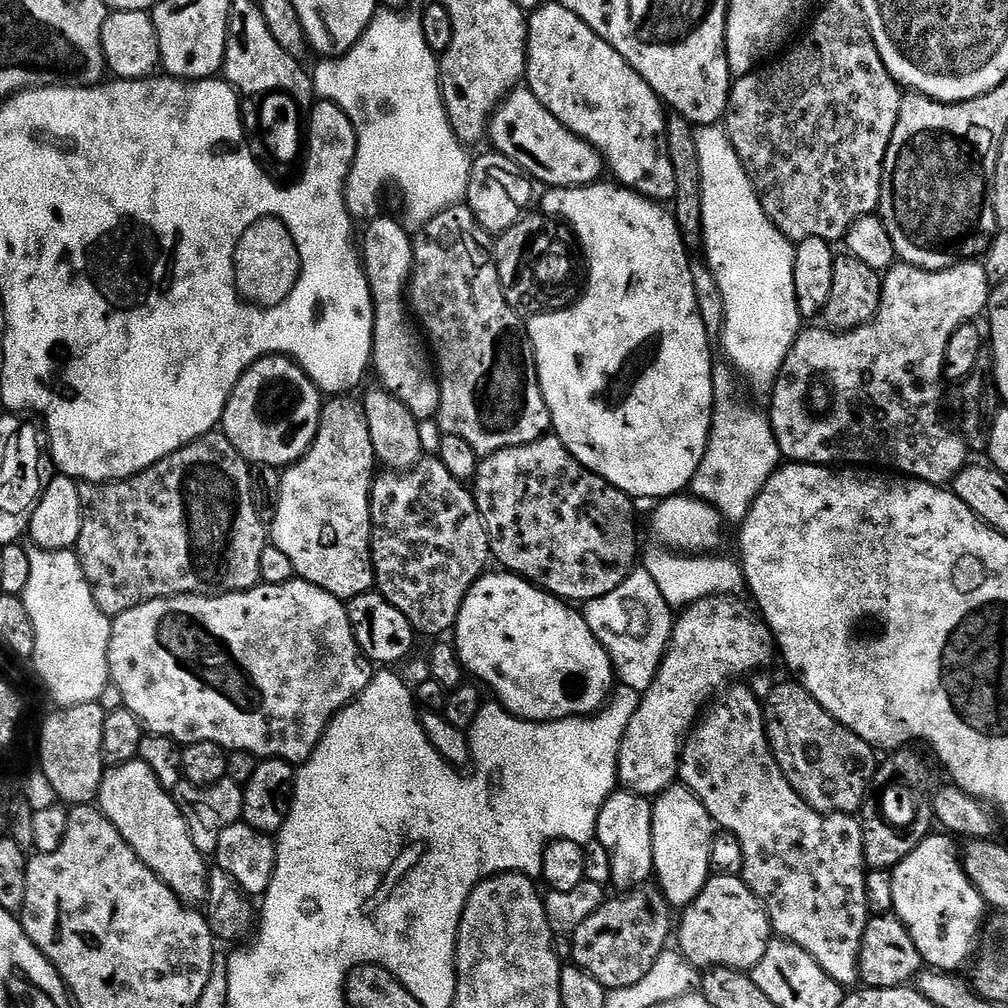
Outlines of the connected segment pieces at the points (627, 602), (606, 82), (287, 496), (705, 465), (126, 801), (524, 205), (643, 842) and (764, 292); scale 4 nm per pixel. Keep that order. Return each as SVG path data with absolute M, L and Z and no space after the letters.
M633 570L610 594L587 601L582 608L584 620L612 659L615 679L641 694L647 692L672 643L674 610L662 598L654 578L643 570Z
M559 2L545 3L543 8L537 8L528 16L528 70L526 73L526 87L531 95L538 101L542 102L542 106L546 106L546 110L550 110L550 114L554 114L554 118L558 118L558 122L562 122L562 126L566 126L574 134L578 134L586 142L593 144L601 156L609 173L613 172L615 179L621 185L630 186L633 192L637 192L640 196L647 196L648 199L657 202L672 202L676 198L676 179L674 178L674 162L670 162L670 150L668 149L668 139L666 138L666 130L668 129L668 121L666 119L666 108L659 96L656 95L650 85L639 76L636 71L626 62L626 58L622 58L622 54L618 54L618 50L614 50L614 46L610 46L598 34L594 34L594 30L590 30L590 26L586 26L586 22L582 22L582 18L578 18L578 14L574 14L570 10L566 10Z
M352 398L329 399L332 401L319 409L320 429L314 442L299 461L283 469L276 516L270 523L271 543L286 554L295 575L345 602L376 588L376 572L372 568L372 482L378 475L376 451L374 442L370 442L370 426L363 407L348 399Z
M716 366L712 370L712 432L708 435L708 449L694 474L690 492L697 500L711 504L725 521L743 522L768 479L781 467L782 457L771 419L765 413L763 416L758 409L751 408L748 404L739 404L735 400L733 369L723 367Z
M135 758L126 761L125 764L118 764L109 767L102 778L100 795L98 797L98 807L103 812L109 822L122 834L122 838L142 858L142 862L153 874L164 884L170 886L170 890L179 896L181 900L189 905L196 906L207 901L208 898L208 874L210 864L207 864L205 853L198 850L194 838L190 834L190 826L184 817L184 811L176 803L176 797L169 789L163 788L150 766L146 766L144 761Z
M495 150L489 153L489 156L477 155L472 161L466 206L489 234L499 234L513 228L533 211L532 203L538 200L538 192L536 196L537 185L531 176L516 176L519 167L512 168L515 163L510 158L501 156Z
M617 790L604 803L596 823L596 840L606 846L610 854L613 889L627 894L637 888L645 887L653 879L656 867L654 834L652 833L653 801L647 796L639 796L627 790Z
M706 124L695 129L694 142L698 146L698 166L702 170L700 189L706 221L702 249L708 255L708 268L716 279L720 300L724 303L724 333L720 340L728 355L727 363L739 375L741 372L748 376L754 387L768 390L775 385L776 377L802 331L802 317L794 286L796 250L793 241L787 240L774 226L774 222L770 222L766 210L762 210L756 187L742 166L727 131L720 124Z

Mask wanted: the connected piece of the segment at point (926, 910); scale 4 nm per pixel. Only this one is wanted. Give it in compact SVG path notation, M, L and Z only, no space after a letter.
M939 835L921 839L913 852L891 869L891 911L906 926L925 965L929 969L952 974L956 972L955 968L962 967L971 958L976 939L979 936L981 939L986 905L980 891L964 873L957 841L951 835Z

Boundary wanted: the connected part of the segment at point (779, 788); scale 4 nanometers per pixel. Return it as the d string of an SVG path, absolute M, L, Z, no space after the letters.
M740 686L729 687L727 691L723 693L723 696L725 695L724 700L717 699L715 703L697 719L694 727L689 731L680 754L679 783L683 785L683 787L689 788L702 802L702 806L706 806L706 810L712 816L712 820L716 823L717 829L724 831L725 828L725 830L740 843L740 852L744 855L744 872L742 871L742 879L744 883L748 885L748 889L753 892L764 904L764 907L768 909L773 933L775 933L779 939L788 940L790 943L794 943L798 945L798 947L801 947L802 950L806 950L807 954L810 954L811 958L817 960L818 966L820 966L834 982L843 986L849 986L849 984L854 982L857 983L857 981L860 980L860 947L862 946L864 931L870 919L867 886L865 884L865 825L863 823L859 824L859 822L856 821L857 817L852 814L834 812L823 816L821 813L814 811L811 806L795 792L790 786L786 774L778 766L778 762L772 753L772 746L768 742L768 729L764 723L764 708L762 707L761 697L759 700L750 689L736 687Z

